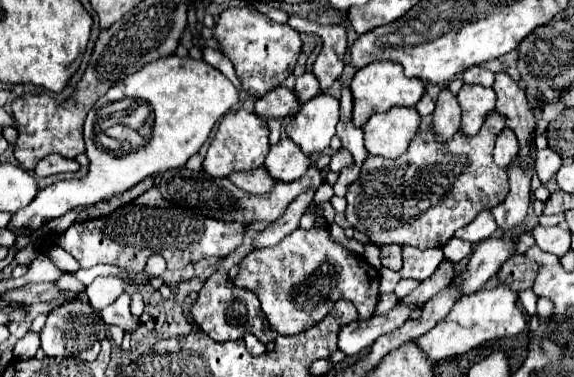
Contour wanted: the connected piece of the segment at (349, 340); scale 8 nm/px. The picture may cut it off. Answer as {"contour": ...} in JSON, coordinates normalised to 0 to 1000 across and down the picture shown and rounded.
{"contour":[[[692,804],[674,836],[660,836],[660,841],[650,836],[646,846],[608,857],[605,867],[598,867],[598,878],[591,878],[591,899],[587,899],[591,931],[601,936],[601,947],[618,947],[632,936],[664,889],[681,883],[692,867],[699,867],[713,846],[716,825],[720,814],[702,814]]]}

